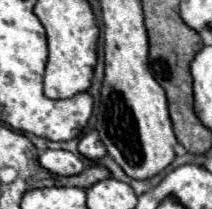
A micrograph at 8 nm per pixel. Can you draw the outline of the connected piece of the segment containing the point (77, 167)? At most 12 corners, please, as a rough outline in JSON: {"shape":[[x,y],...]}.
{"shape":[[45,150],[39,162],[57,176],[75,176],[85,168],[67,150]]}

